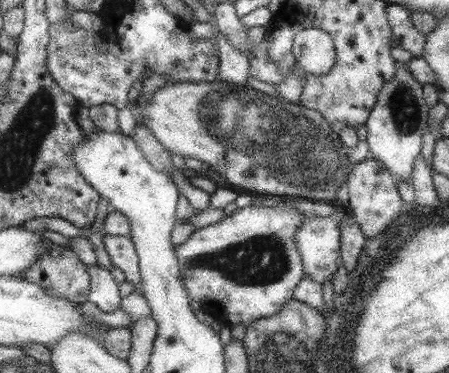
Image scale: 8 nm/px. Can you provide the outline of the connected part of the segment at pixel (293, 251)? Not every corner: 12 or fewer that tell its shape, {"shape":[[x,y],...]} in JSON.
{"shape":[[251,205],[175,248],[190,301],[230,327],[305,277],[304,214]]}

